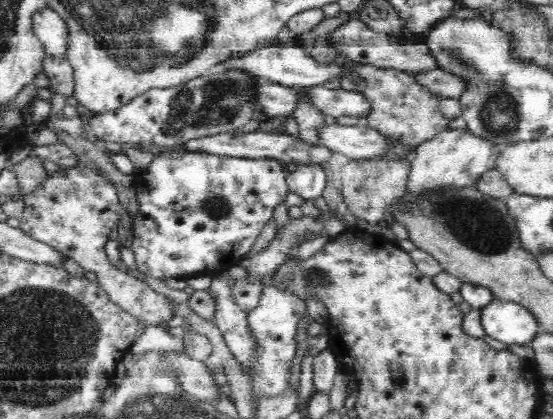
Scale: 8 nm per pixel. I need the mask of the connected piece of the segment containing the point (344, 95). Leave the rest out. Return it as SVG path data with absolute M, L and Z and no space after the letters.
M320 84L306 86L309 98L313 106L316 106L324 115L333 116L356 116L364 112L367 104L365 98L357 91L342 89L326 89Z

